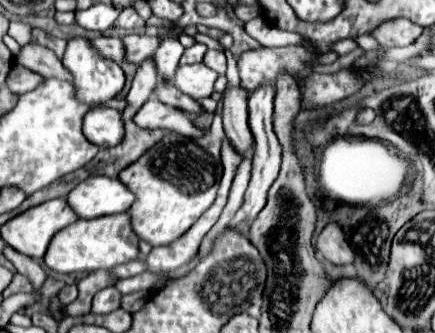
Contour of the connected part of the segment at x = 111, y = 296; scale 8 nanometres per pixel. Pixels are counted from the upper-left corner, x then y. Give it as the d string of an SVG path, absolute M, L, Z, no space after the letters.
M106 287L94 295L92 313L110 313L110 311L118 309L120 299L122 299L122 293L116 287Z

